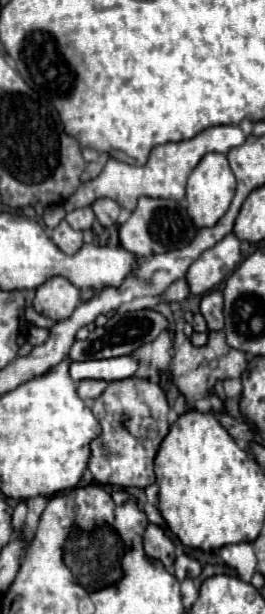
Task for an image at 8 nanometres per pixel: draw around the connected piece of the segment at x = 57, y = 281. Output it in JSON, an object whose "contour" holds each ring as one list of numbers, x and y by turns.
{"contour":[[57,276,37,288,33,308,39,314,57,322,69,318,79,302,79,288,75,288,67,278]]}

